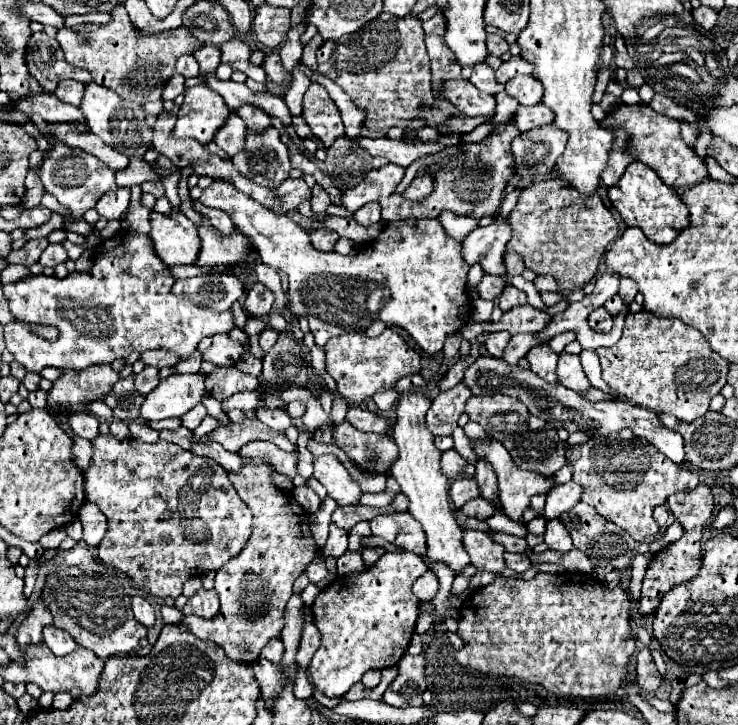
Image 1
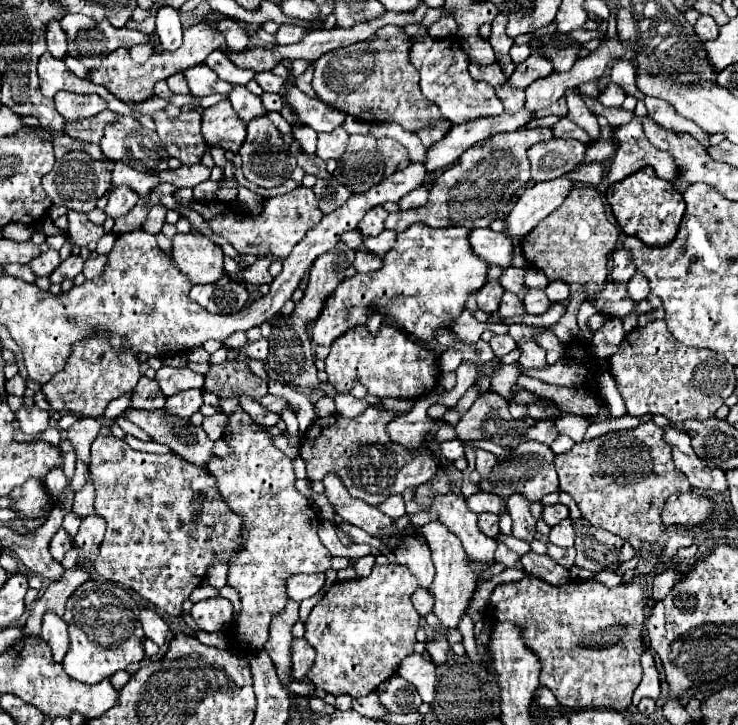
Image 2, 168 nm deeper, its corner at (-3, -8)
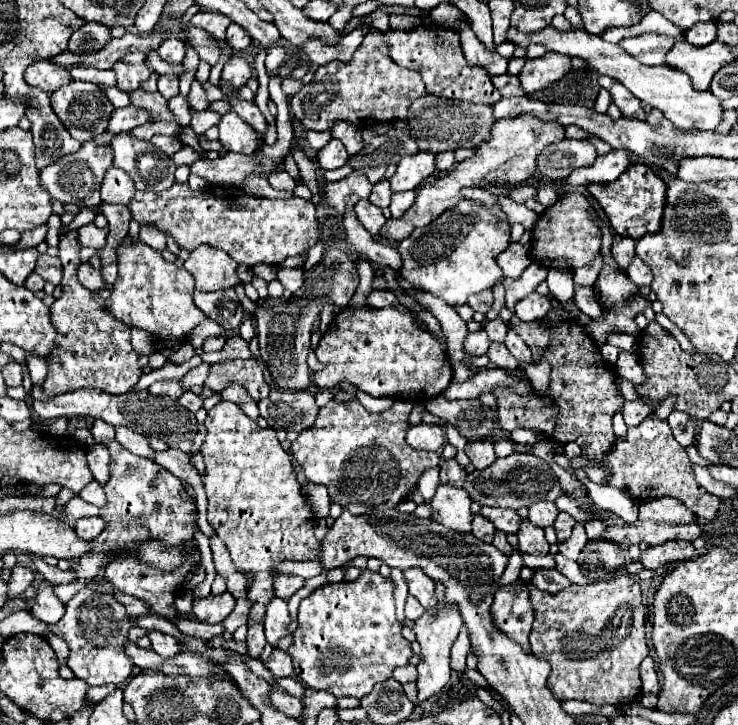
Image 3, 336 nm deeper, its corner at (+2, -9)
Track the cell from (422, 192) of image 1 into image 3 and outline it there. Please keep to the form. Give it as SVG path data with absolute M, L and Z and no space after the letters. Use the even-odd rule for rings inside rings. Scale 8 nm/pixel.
M396 192L392 194L392 204L390 204L390 212L392 212L392 218L400 218L412 204L414 204L414 198L416 198L416 192Z

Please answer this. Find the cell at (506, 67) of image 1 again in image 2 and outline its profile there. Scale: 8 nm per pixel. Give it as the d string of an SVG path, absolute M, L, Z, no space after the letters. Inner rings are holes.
M531 53L523 63L517 65L517 69L507 77L507 83L515 89L527 89L533 81L543 79L547 75L551 75L551 63L547 63L547 59L543 59L541 55Z

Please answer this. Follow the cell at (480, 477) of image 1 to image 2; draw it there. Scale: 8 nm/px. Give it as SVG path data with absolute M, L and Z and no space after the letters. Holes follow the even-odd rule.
M477 449L477 463L475 463L475 469L479 471L479 475L481 475L481 477L487 477L493 467L495 467L495 455L489 453L489 451Z

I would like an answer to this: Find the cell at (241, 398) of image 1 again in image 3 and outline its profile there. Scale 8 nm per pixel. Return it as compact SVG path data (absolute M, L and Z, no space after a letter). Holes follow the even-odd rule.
M270 392L266 400L258 402L260 416L274 430L302 432L314 426L318 406L314 394L304 392Z

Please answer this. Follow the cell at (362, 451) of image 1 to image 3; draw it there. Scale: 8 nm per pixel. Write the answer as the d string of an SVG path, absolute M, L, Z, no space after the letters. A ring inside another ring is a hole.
M356 398L350 402L332 400L318 414L318 428L310 428L310 432L298 434L296 442L292 442L292 452L296 462L304 468L304 474L310 482L326 486L330 500L340 504L350 512L372 512L374 508L396 508L410 496L410 490L418 484L420 474L426 468L438 466L440 456L436 452L414 450L406 442L408 416L412 412L410 400L394 400L392 408L384 412L368 412Z

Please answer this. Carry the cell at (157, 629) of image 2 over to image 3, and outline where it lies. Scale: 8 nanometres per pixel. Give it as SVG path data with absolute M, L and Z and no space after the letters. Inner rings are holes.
M152 630L152 632L148 634L148 638L152 640L152 650L154 650L156 654L164 656L164 658L174 658L174 656L178 656L180 650L182 650L180 642L178 642L174 636L168 636L168 634L162 634L162 632Z

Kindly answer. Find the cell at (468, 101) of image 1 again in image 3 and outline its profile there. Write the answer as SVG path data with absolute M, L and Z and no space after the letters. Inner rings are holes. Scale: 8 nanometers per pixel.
M416 26L412 30L388 30L384 32L384 40L388 46L388 56L392 62L404 68L412 68L420 72L426 92L450 100L472 100L482 104L496 104L502 96L494 88L490 74L476 64L468 64L464 52L460 48L458 32L442 26Z

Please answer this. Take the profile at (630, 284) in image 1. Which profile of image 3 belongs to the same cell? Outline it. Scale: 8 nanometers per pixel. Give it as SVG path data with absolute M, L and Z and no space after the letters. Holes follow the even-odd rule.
M638 256L630 262L630 266L626 268L626 274L628 274L628 278L630 278L636 286L644 286L644 284L650 284L650 282L652 282L652 272L650 272L650 268L648 268Z

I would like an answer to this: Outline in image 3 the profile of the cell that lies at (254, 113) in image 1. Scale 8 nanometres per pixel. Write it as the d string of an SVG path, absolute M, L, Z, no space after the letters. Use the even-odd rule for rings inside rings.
M232 54L222 70L222 80L230 80L232 84L238 84L238 88L242 88L250 78L252 78L252 64L242 56Z

